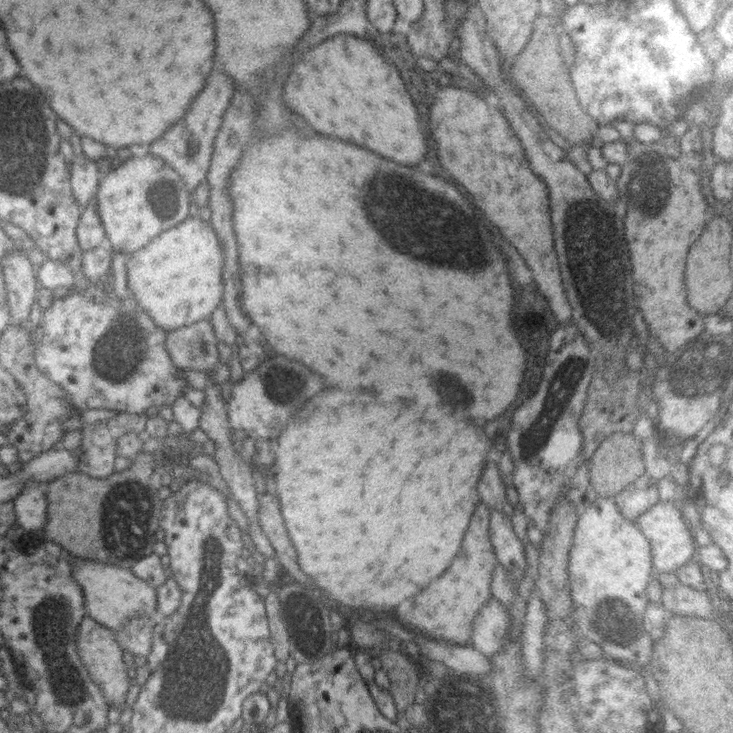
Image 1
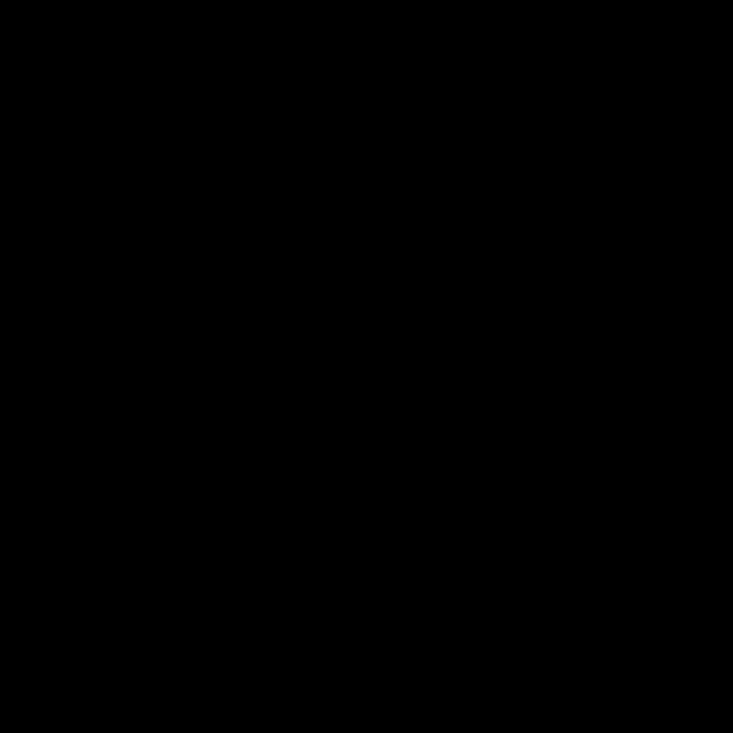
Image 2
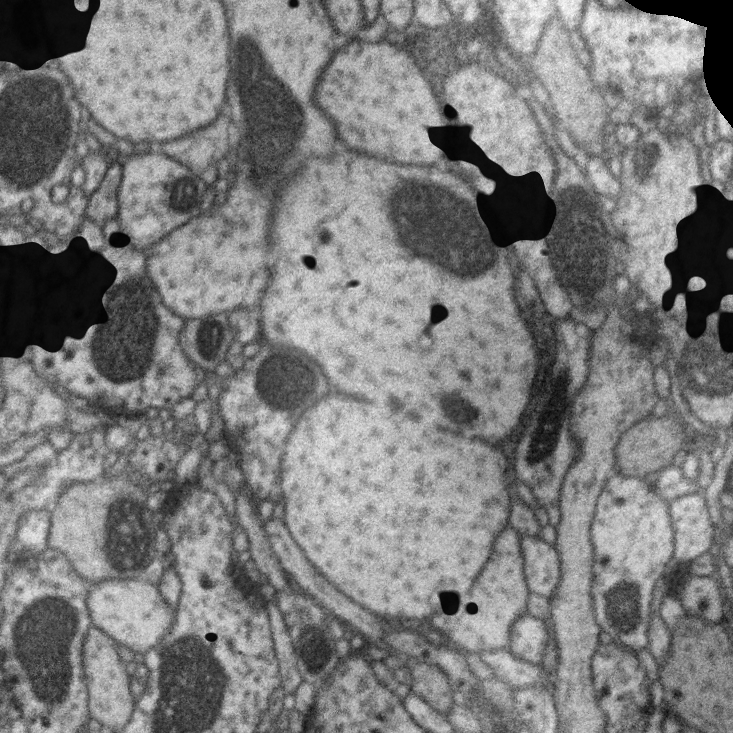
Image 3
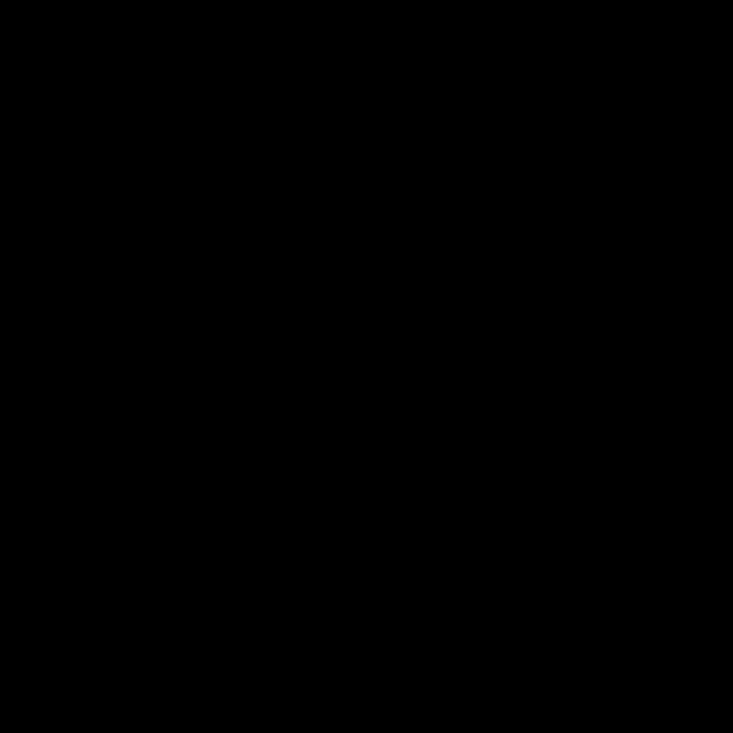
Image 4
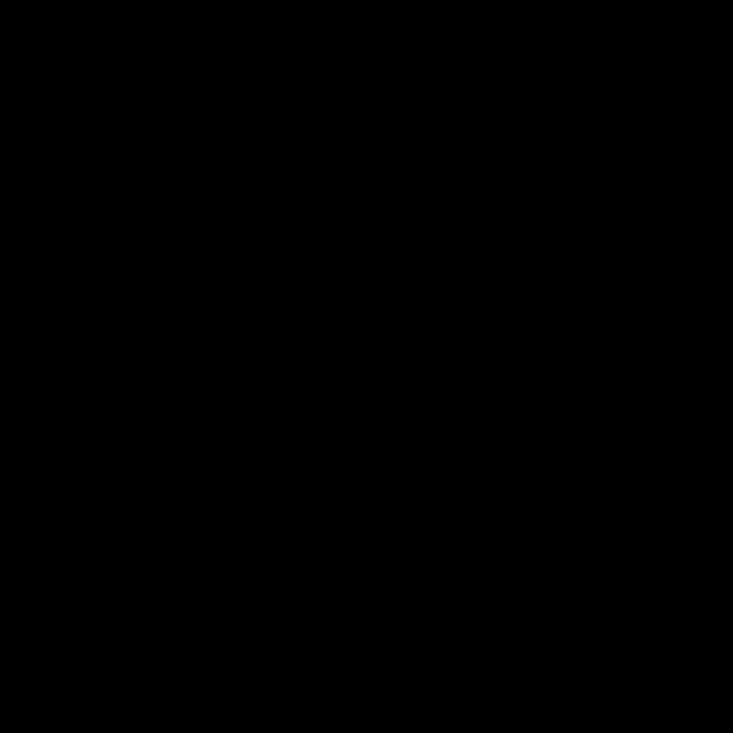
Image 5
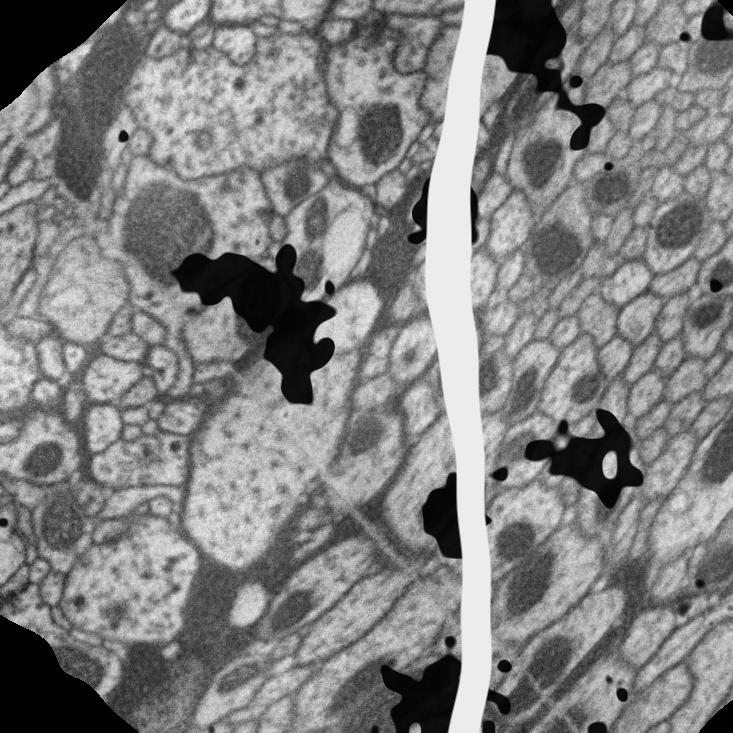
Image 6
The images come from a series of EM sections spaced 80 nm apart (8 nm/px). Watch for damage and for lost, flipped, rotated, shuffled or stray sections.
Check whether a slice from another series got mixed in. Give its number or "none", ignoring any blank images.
6

